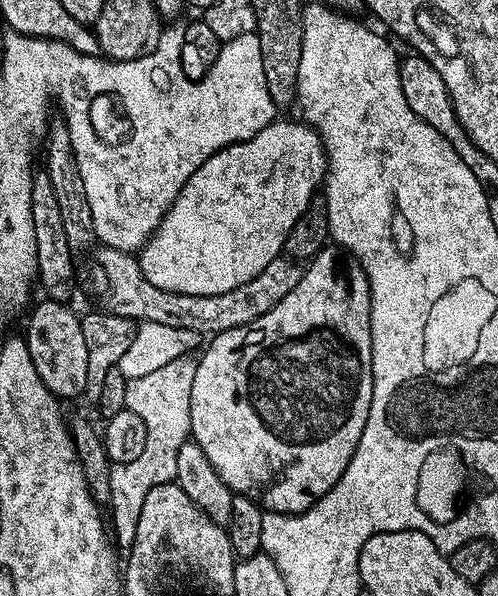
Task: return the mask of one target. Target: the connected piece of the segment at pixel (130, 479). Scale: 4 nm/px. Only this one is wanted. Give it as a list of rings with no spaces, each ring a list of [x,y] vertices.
[[[189,354],[165,363],[152,374],[126,381],[126,408],[140,414],[146,441],[140,458],[132,458],[132,462],[127,464],[113,465],[110,470],[108,520],[112,525],[113,539],[119,545],[129,546],[134,543],[140,509],[144,507],[144,498],[148,498],[148,490],[152,490],[152,486],[176,481],[176,453],[180,446],[191,439],[192,381],[196,378],[197,365],[197,359]]]

